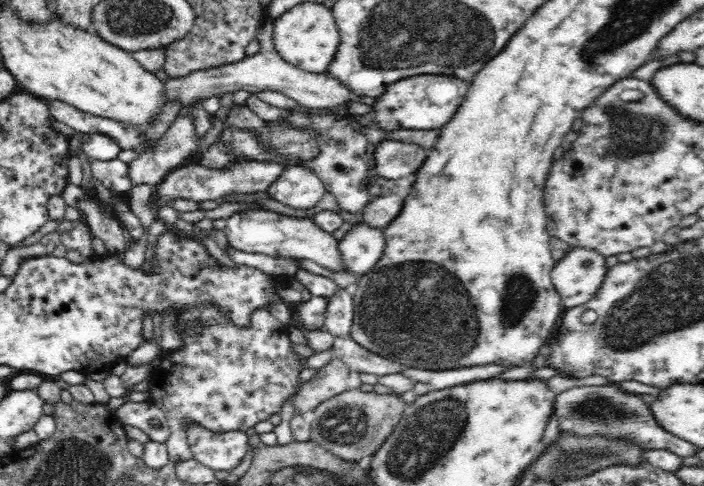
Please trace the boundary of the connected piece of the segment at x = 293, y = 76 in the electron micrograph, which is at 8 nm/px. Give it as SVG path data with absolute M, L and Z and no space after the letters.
M270 17L262 18L257 30L257 38L260 41L260 51L254 55L244 57L240 62L225 64L221 67L208 70L199 70L188 76L171 77L165 82L165 93L168 101L180 101L182 105L188 106L202 101L202 98L210 96L220 97L224 92L236 92L237 90L248 90L257 93L265 90L280 92L296 100L302 108L339 108L340 114L348 115L345 110L345 102L357 101L358 95L347 89L338 79L328 77L324 73L309 73L286 62L275 49L272 38L273 23Z

